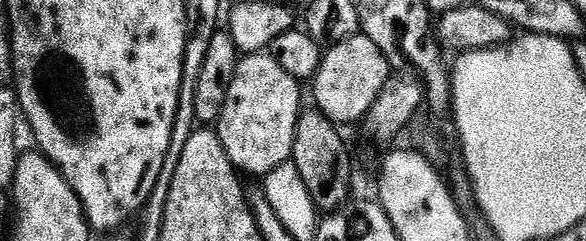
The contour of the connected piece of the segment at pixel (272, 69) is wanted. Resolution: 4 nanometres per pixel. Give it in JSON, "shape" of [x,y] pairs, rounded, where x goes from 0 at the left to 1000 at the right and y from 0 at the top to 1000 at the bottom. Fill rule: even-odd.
{"shape":[[[423,220],[411,241],[403,278],[403,315],[392,353],[392,386],[386,402],[386,436],[379,452],[372,515],[372,556],[386,618],[386,651],[392,651],[404,714],[415,718],[418,730],[423,722],[449,734],[497,664],[505,523],[515,456],[512,361],[515,361],[514,332],[488,303],[488,286],[481,286],[469,224]]]}

